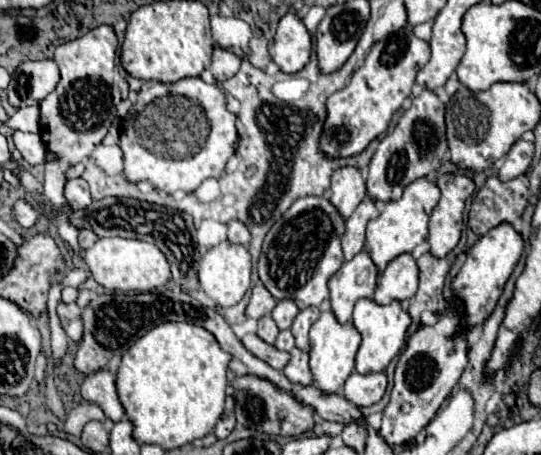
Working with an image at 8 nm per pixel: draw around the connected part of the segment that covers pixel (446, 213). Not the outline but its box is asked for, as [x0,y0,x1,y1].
[429,172,475,258]

